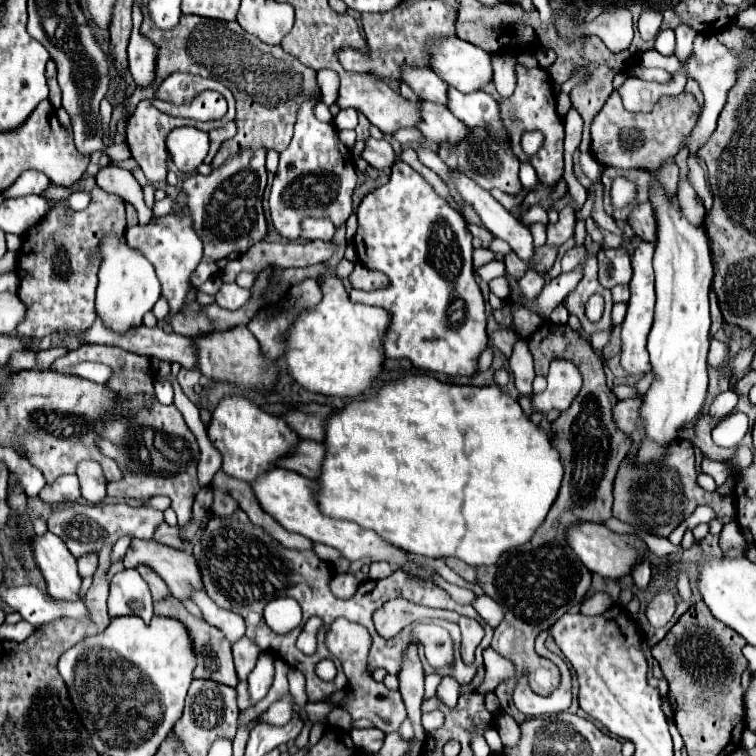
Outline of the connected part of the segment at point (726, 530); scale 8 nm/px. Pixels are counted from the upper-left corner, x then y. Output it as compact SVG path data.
M730 522L723 526L719 538L719 545L724 551L730 551L730 549L746 551L748 549L746 547L746 539L737 522Z

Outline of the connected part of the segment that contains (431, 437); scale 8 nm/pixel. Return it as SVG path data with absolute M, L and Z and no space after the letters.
M406 375L400 379L384 381L378 393L372 399L358 399L342 409L334 409L324 421L324 447L326 457L322 461L320 475L316 479L316 503L320 511L334 519L348 519L358 523L364 529L376 531L384 541L424 557L448 557L454 555L468 565L494 565L498 555L506 549L526 543L536 527L544 521L550 505L554 503L560 481L562 481L562 463L556 451L548 443L548 433L542 427L536 427L520 409L520 405L510 399L500 387L472 387L472 385L450 385L442 383L428 375Z

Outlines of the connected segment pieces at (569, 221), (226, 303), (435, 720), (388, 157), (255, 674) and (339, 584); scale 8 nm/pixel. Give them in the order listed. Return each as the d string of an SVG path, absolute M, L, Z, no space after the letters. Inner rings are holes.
M566 205L560 211L560 219L554 225L548 225L548 243L552 245L562 245L570 237L574 237L574 227L576 227L576 213L572 205Z
M230 283L230 285L222 285L222 289L216 293L216 303L224 309L236 311L248 303L250 295L252 295L252 289L242 289L236 283Z
M430 711L430 713L422 713L422 725L424 729L430 733L430 731L436 731L444 725L444 713L442 711Z
M366 139L366 147L362 151L362 159L366 159L376 169L388 169L396 163L396 153L386 139Z
M260 653L256 667L248 675L248 691L252 703L258 703L260 699L266 697L268 689L272 687L274 681L274 655L270 653Z
M344 573L344 575L336 575L336 577L332 579L330 589L332 589L332 593L334 593L336 597L340 597L340 599L350 599L350 597L354 597L358 585L360 585L360 581L358 581L352 573Z

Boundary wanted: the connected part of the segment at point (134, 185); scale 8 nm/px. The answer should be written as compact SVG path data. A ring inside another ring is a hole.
M104 167L98 171L96 175L96 183L104 189L104 191L118 191L118 195L132 203L138 211L138 217L140 217L140 223L148 223L150 217L152 217L152 211L144 205L144 199L142 199L142 187L138 185L138 181L134 179L134 175L126 169L120 169L120 167Z

